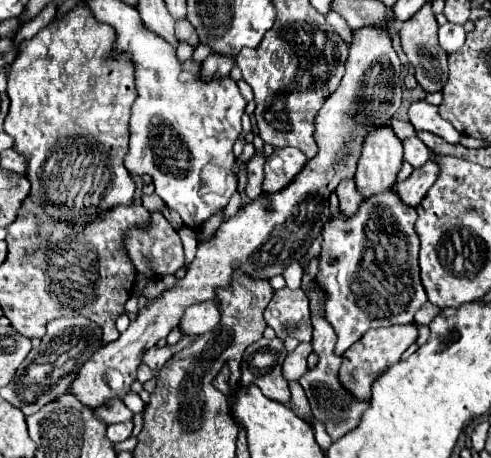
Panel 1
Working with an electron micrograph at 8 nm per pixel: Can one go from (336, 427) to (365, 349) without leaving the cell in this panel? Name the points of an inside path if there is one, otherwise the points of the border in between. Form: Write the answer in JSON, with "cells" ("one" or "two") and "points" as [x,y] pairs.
{"cells":"two","points":[[343,355],[343,362],[339,371],[339,379],[343,387],[346,388],[347,393],[351,393],[351,395],[360,400],[371,399]]}

